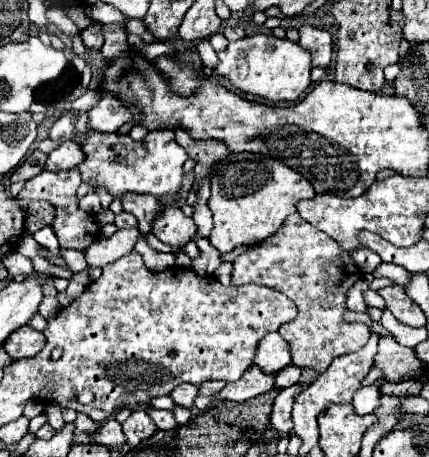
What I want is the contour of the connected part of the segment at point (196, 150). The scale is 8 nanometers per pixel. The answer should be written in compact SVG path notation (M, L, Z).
M172 127L174 133L176 133L176 141L188 151L188 155L196 161L196 179L204 179L210 175L210 169L212 169L212 161L218 161L222 157L226 157L230 151L228 147L222 143L222 141L214 141L214 139L208 139L208 141L194 141L186 129L182 127Z

